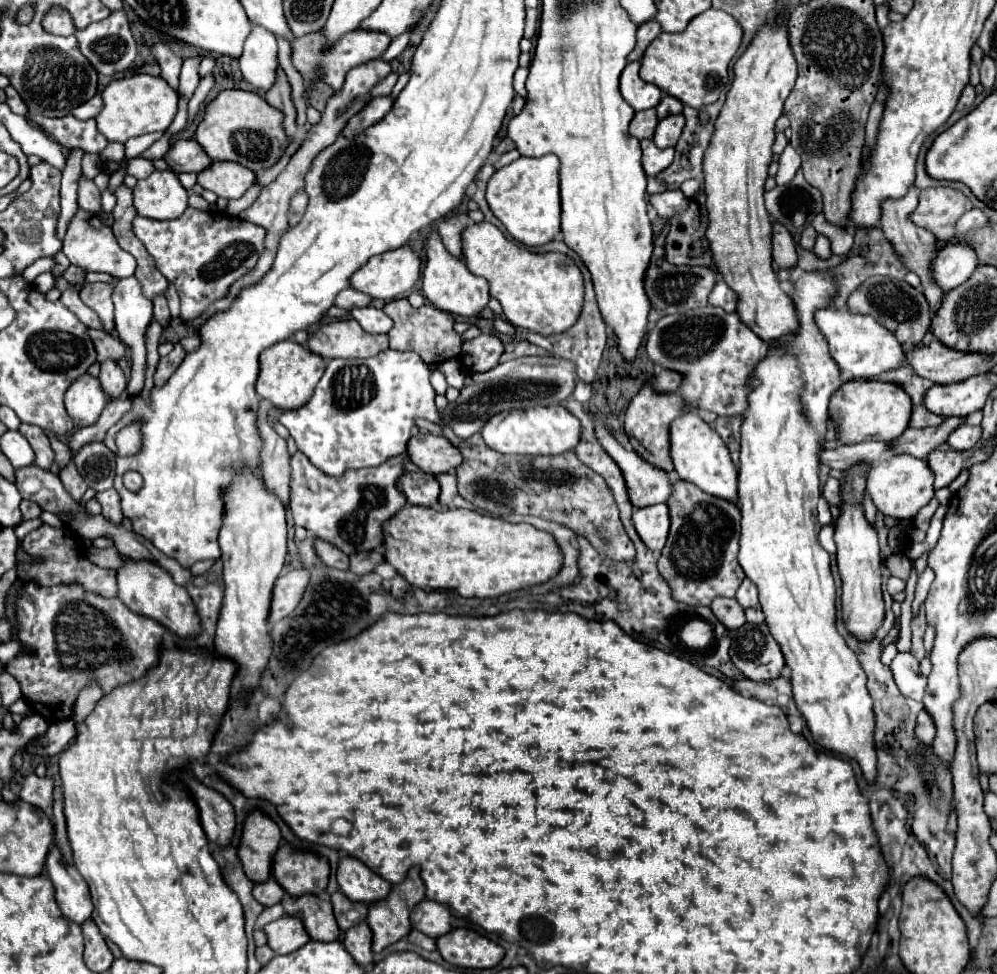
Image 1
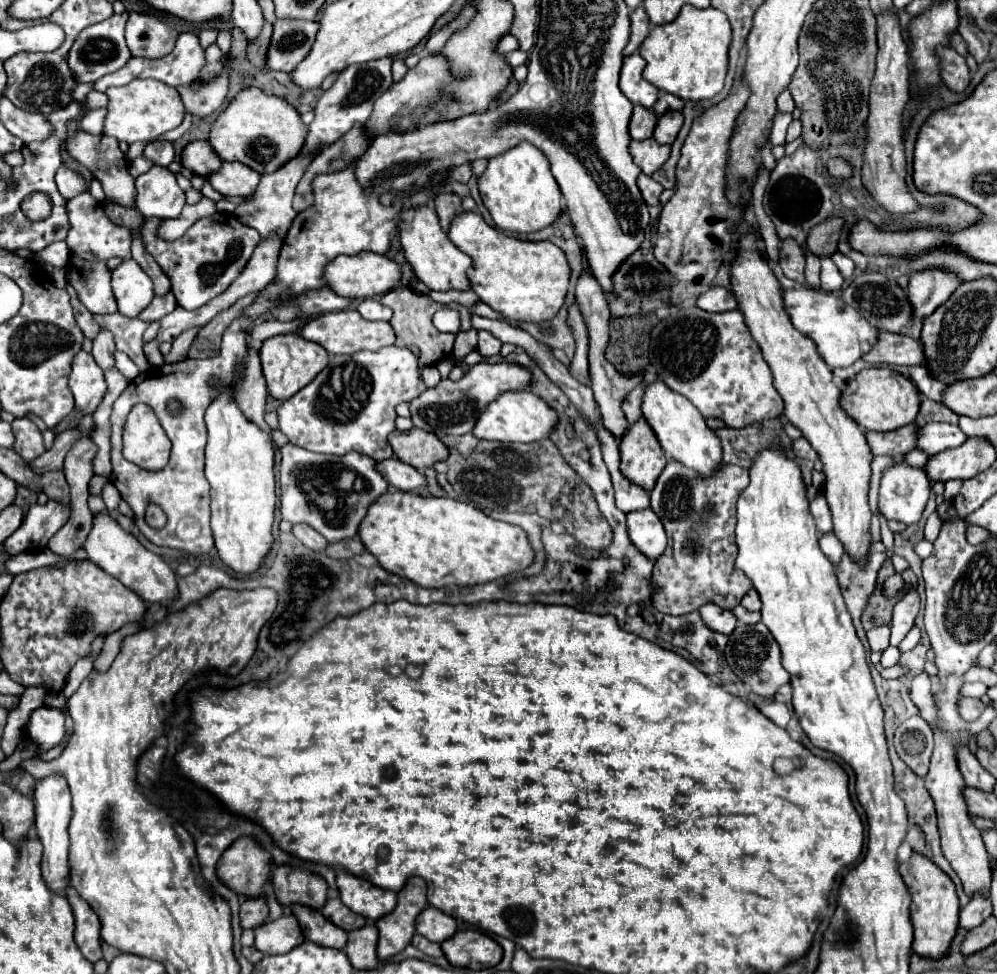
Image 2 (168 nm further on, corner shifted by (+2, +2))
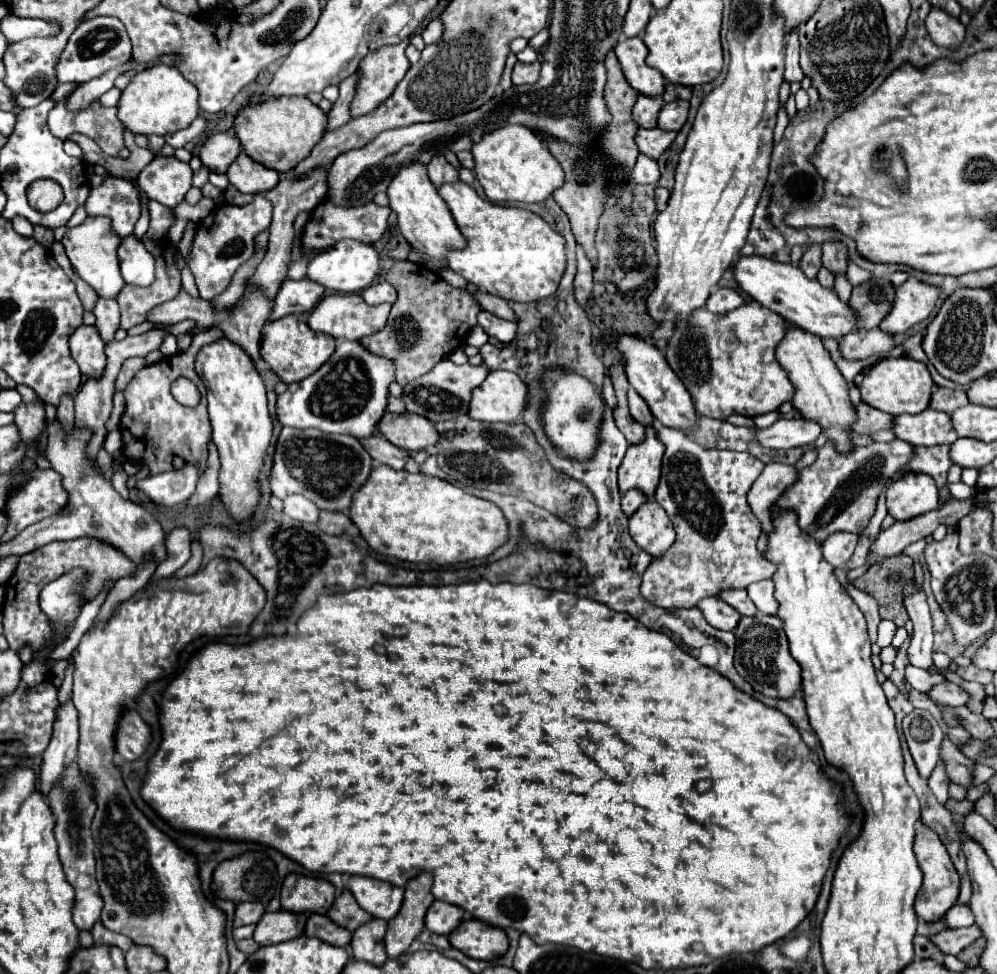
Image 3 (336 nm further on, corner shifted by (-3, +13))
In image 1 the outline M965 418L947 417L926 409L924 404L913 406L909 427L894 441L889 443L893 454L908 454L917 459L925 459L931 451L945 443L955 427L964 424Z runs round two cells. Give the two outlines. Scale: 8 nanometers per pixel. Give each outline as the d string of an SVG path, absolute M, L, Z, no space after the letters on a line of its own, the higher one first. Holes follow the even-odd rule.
M924 404L913 406L909 426L912 428L922 428L938 426L945 421L943 415L935 414L926 409Z
M947 417L941 425L922 428L907 427L894 441L889 443L889 451L893 454L908 454L917 459L925 459L931 451L937 450L945 443L955 427L964 424L965 418Z

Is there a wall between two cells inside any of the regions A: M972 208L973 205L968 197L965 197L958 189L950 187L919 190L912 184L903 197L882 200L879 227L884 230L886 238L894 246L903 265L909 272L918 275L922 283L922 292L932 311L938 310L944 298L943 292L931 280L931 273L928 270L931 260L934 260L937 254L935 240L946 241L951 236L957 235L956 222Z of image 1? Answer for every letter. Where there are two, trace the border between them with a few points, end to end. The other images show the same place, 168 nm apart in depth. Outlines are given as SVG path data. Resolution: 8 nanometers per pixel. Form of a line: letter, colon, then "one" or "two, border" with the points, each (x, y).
A: two, border (919, 190), (917, 206), (908, 217), (916, 224), (927, 228), (937, 239)

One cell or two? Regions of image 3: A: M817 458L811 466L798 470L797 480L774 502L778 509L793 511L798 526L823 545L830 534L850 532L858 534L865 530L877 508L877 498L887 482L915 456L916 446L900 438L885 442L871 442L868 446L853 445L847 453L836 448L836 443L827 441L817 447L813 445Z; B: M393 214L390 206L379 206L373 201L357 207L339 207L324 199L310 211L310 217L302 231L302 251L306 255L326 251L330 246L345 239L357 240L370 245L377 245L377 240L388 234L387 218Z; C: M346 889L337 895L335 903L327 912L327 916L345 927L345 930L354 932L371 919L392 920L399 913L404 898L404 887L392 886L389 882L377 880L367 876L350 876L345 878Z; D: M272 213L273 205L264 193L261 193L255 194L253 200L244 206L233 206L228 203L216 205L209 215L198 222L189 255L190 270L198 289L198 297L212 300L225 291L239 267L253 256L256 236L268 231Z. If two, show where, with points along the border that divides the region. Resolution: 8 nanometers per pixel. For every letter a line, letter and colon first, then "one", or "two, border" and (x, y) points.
A: one
B: one
C: two, border (345, 889), (352, 894), (354, 899), (373, 918)
D: one

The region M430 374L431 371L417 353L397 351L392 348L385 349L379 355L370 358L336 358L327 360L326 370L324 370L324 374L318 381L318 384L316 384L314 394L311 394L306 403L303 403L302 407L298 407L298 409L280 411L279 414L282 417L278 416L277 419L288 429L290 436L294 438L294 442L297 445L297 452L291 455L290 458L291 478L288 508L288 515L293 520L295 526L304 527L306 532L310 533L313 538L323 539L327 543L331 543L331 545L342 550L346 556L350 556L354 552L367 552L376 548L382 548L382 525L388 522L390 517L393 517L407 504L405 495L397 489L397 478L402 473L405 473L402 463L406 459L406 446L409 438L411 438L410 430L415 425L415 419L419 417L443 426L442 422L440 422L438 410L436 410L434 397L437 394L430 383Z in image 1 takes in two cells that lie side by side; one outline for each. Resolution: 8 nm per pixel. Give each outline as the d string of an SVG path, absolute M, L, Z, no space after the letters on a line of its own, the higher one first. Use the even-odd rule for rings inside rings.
M385 349L370 358L336 358L327 360L326 370L316 384L314 394L298 409L280 411L278 421L294 438L297 450L315 467L330 476L340 476L347 470L377 467L385 461L405 454L410 430L416 418L443 426L434 402L436 392L430 383L431 371L424 360L412 351Z
M297 450L290 458L288 515L295 526L304 527L313 538L331 543L346 556L382 548L382 525L407 504L405 495L397 489L397 478L405 473L402 466L405 459L406 454L402 454L377 467L347 470L343 475L330 476Z

